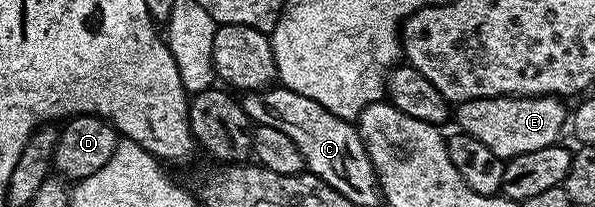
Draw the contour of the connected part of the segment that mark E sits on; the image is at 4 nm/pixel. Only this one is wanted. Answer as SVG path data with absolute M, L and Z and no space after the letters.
M499 95L493 99L471 99L459 104L454 111L454 123L463 134L474 137L491 149L502 160L510 160L522 153L534 153L534 149L546 149L557 142L560 130L565 130L569 118L569 108L564 108L565 100L555 95Z

